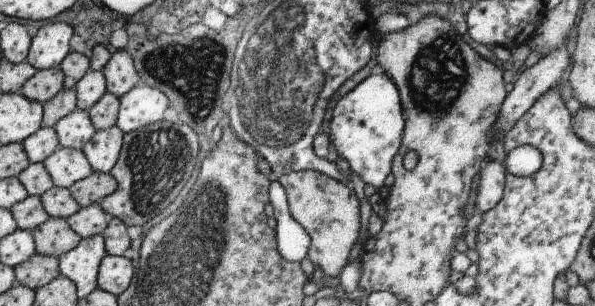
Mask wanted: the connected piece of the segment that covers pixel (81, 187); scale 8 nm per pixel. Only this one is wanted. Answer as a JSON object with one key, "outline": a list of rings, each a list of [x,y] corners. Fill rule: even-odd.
{"outline":[[[92,172],[86,178],[75,182],[68,187],[71,198],[79,207],[92,203],[101,203],[105,196],[113,194],[117,188],[115,180],[108,173]]]}

